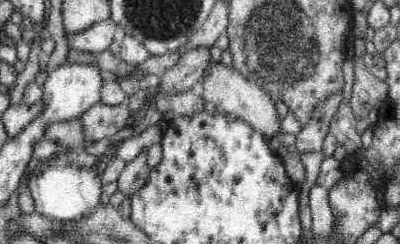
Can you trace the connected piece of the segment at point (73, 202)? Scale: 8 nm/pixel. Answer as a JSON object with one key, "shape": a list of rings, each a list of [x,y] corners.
{"shape":[[[64,158],[49,159],[46,163],[39,162],[35,168],[31,168],[31,176],[28,179],[28,189],[33,198],[35,212],[46,216],[49,220],[57,222],[73,222],[89,216],[101,200],[102,177],[99,177],[97,169],[93,166],[83,170],[76,164],[67,163]]]}

